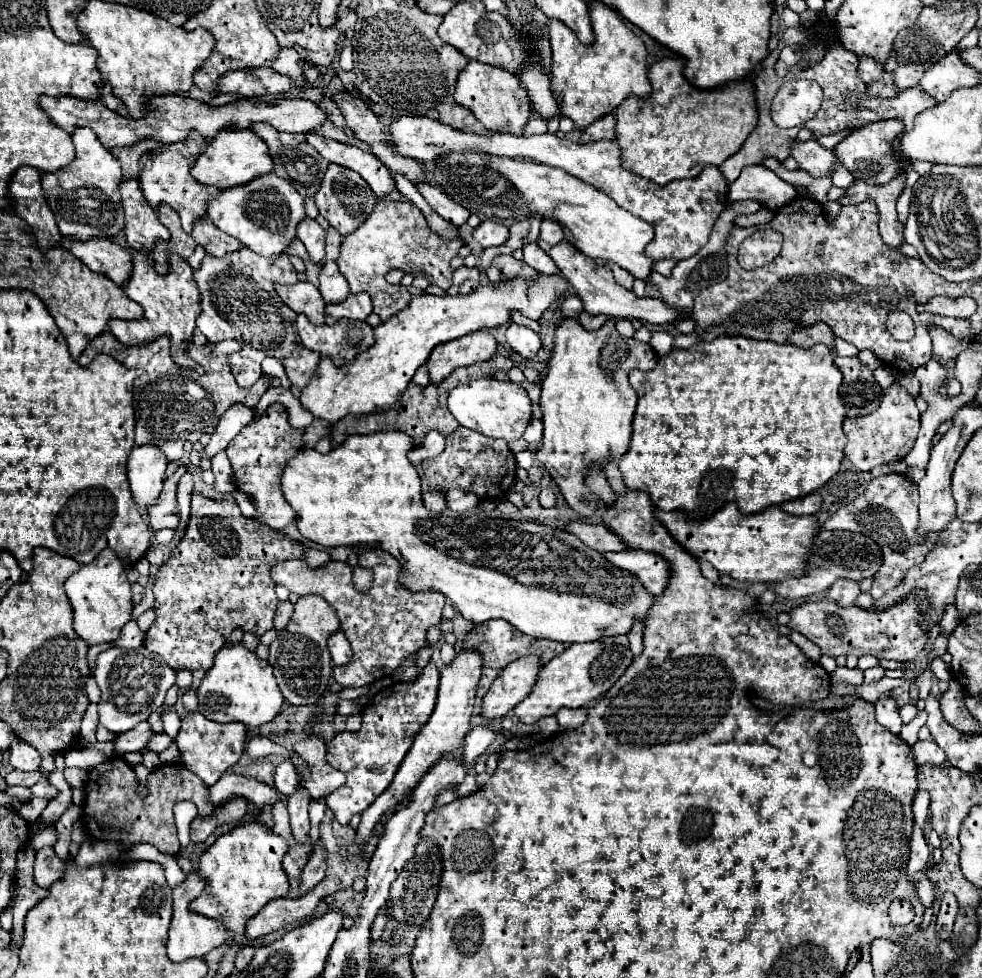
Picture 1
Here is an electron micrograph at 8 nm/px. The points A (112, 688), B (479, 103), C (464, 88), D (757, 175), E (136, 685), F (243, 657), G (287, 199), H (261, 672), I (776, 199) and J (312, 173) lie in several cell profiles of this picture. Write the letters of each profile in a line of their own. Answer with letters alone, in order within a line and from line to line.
A E
B C
D I
F H
G
J

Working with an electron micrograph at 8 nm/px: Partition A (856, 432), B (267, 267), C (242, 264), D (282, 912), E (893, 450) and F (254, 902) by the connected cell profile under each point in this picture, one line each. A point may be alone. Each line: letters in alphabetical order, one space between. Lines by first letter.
A E
B C
D
F

